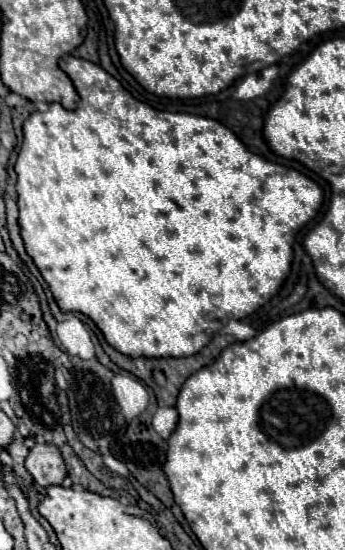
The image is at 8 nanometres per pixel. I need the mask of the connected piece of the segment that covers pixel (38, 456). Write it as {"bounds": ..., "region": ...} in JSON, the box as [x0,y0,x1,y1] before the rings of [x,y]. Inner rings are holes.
{"bounds":[24,443,66,487],"region":[[[36,443],[30,449],[24,467],[30,471],[34,481],[42,487],[60,485],[66,477],[66,465],[62,461],[58,447],[48,443]]]}

